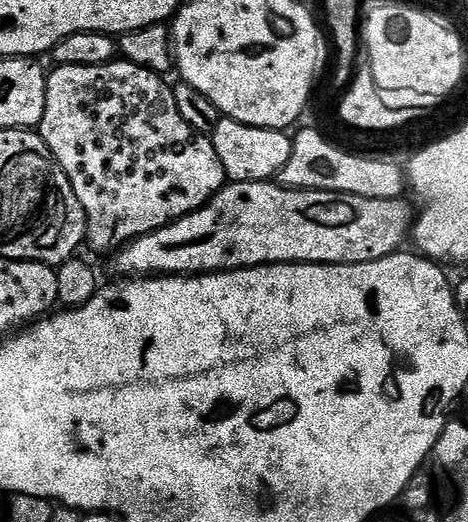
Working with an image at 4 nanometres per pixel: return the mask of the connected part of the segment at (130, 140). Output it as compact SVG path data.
M112 61L86 67L85 65L62 65L54 68L55 72L47 75L47 88L45 89L45 113L41 117L37 134L43 138L45 145L53 153L53 157L61 165L65 177L69 177L69 185L73 185L73 193L77 193L77 201L81 201L81 209L85 213L87 222L86 246L95 251L108 251L114 253L120 247L140 239L143 235L153 233L197 209L201 209L219 190L228 182L225 169L217 157L217 149L213 149L210 138L198 135L189 125L185 125L185 117L177 110L174 90L167 87L167 79L161 75L154 75L149 69L141 69L141 65L133 65L126 61Z

